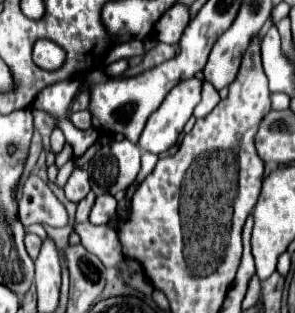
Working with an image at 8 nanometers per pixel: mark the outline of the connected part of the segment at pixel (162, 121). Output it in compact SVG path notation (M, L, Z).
M192 77L180 81L162 101L162 105L148 117L138 147L150 153L168 151L180 137L186 121L192 117L194 107L200 101L202 81Z

